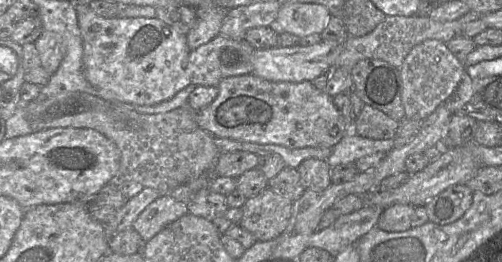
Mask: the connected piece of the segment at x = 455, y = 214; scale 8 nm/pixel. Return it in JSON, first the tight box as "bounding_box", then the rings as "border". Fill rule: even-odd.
{"bounding_box":[426,184,473,225],"border":[[[467,184],[448,187],[426,204],[429,221],[447,225],[459,220],[472,205],[473,192]]]}

